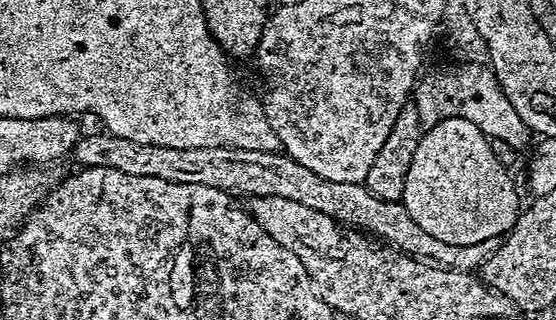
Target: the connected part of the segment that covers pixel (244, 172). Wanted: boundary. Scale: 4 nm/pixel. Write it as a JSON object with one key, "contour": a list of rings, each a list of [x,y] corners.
{"contour":[[[108,131],[93,133],[90,137],[82,136],[71,152],[72,159],[78,161],[81,169],[94,169],[103,167],[111,171],[123,171],[123,175],[135,175],[147,179],[167,179],[167,183],[199,183],[203,187],[215,187],[224,193],[231,193],[241,199],[250,197],[274,197],[275,199],[291,199],[291,203],[301,203],[303,207],[311,207],[311,211],[319,211],[327,217],[331,217],[336,223],[348,227],[357,227],[360,232],[377,235],[381,239],[395,245],[400,254],[417,260],[428,261],[443,268],[452,269],[457,265],[457,245],[443,243],[433,235],[415,223],[406,211],[402,202],[381,200],[371,195],[368,188],[357,182],[335,183],[333,180],[325,180],[315,171],[309,171],[306,167],[285,155],[284,152],[263,153],[253,150],[239,149],[200,149],[197,152],[181,152],[175,149],[155,149],[148,145],[136,145],[122,137],[115,137]]]}

